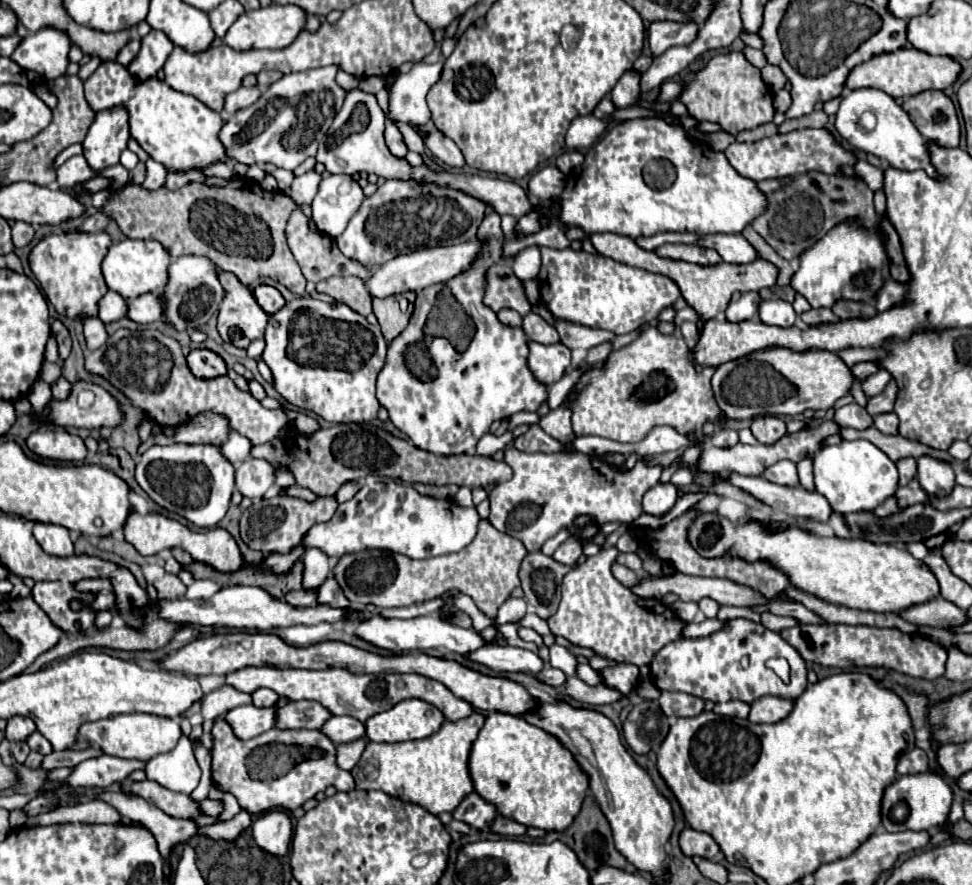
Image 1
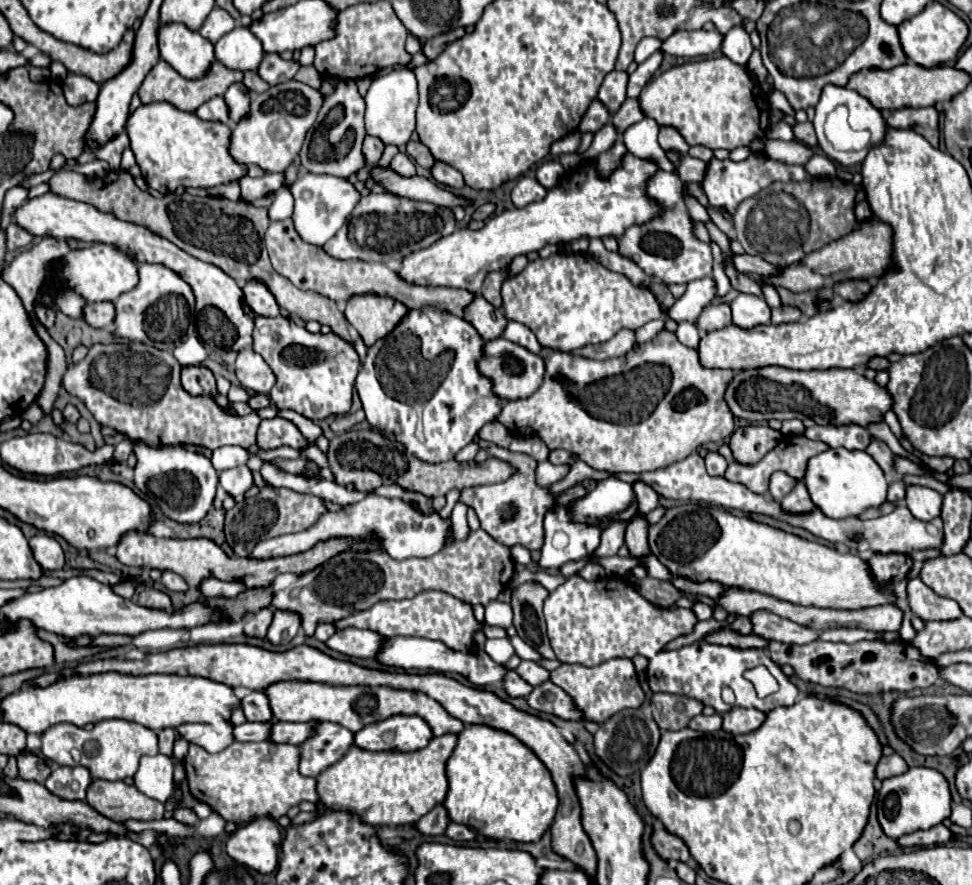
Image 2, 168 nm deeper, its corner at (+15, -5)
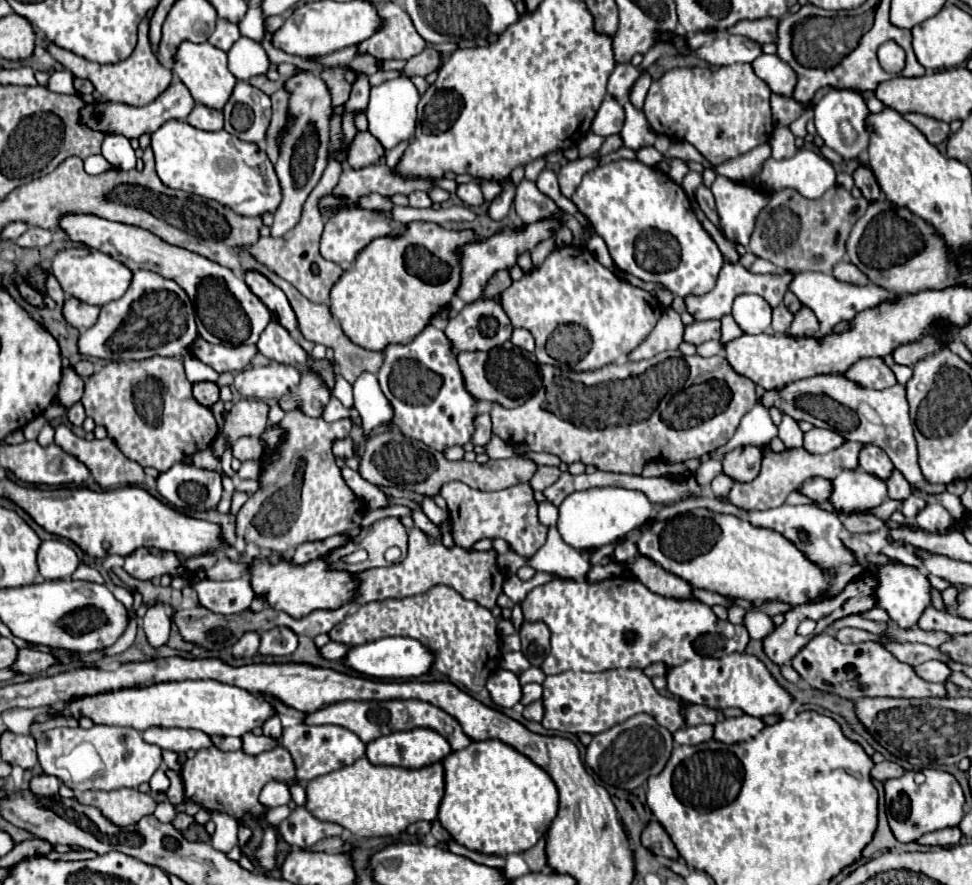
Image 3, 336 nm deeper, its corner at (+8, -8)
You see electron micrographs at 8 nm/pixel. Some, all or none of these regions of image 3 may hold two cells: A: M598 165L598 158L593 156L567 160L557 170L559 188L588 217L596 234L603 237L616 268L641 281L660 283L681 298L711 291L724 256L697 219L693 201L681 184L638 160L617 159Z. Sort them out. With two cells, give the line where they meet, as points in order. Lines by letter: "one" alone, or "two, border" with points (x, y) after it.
A: two, border (597, 167), (589, 170), (582, 177), (570, 198)

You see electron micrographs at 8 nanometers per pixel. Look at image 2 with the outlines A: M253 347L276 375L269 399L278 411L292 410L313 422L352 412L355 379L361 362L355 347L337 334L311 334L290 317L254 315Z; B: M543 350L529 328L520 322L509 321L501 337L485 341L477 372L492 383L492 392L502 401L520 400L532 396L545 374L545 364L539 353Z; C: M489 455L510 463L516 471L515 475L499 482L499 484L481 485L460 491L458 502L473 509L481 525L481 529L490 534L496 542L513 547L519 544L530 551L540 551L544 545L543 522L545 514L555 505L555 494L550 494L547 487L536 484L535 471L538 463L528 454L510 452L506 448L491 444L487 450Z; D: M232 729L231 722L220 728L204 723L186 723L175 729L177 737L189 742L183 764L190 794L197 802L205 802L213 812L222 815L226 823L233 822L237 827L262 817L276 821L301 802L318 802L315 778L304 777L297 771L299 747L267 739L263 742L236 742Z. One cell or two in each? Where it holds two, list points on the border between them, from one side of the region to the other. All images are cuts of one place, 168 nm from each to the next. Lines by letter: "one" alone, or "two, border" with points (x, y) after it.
A: one
B: two, border (501, 337), (505, 337), (538, 354)
C: one
D: two, border (235, 741), (215, 752), (206, 751), (194, 743), (189, 745)

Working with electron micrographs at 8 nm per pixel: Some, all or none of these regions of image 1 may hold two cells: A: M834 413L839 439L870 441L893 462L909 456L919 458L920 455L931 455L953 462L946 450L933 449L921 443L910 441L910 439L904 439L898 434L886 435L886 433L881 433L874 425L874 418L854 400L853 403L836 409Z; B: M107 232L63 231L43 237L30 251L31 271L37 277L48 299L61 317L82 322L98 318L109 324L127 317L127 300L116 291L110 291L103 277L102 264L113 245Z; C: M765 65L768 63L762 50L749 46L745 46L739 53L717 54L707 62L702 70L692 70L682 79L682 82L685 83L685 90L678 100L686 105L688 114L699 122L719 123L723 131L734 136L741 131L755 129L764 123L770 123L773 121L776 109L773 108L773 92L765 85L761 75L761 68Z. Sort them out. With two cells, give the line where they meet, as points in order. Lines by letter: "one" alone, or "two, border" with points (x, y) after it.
A: two, border (873, 425), (871, 424), (859, 429), (851, 426), (840, 426), (838, 428)
B: two, border (109, 291), (98, 303), (98, 317)
C: two, border (742, 51), (742, 54), (760, 70)

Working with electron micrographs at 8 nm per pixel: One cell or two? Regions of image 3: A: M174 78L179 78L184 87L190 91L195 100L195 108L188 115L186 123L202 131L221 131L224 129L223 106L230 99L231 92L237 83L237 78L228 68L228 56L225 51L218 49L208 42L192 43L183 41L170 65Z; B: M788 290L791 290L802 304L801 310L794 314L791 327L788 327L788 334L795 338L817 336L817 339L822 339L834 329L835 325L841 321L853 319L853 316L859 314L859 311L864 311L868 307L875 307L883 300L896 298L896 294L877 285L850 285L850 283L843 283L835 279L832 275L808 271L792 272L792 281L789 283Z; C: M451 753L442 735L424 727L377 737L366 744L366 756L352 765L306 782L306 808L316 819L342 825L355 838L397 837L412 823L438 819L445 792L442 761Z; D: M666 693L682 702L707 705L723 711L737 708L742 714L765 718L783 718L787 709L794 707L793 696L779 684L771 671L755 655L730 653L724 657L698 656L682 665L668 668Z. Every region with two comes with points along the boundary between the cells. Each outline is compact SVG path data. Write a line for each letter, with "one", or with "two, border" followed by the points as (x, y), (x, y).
A: two, border (196, 104), (199, 103), (221, 110)
B: two, border (802, 306), (806, 306), (818, 321), (819, 328), (816, 331), (816, 335)
C: two, border (366, 755), (374, 764), (393, 764), (407, 768), (420, 768), (436, 760), (441, 761)
D: one

